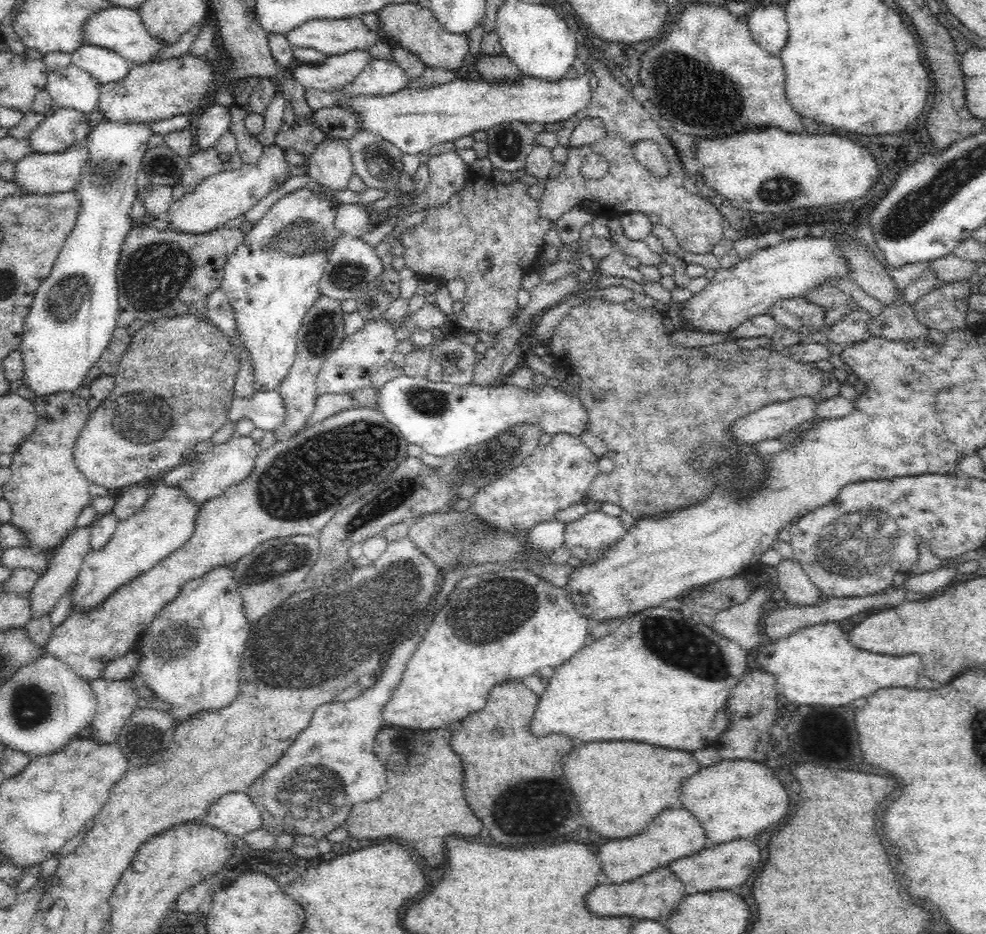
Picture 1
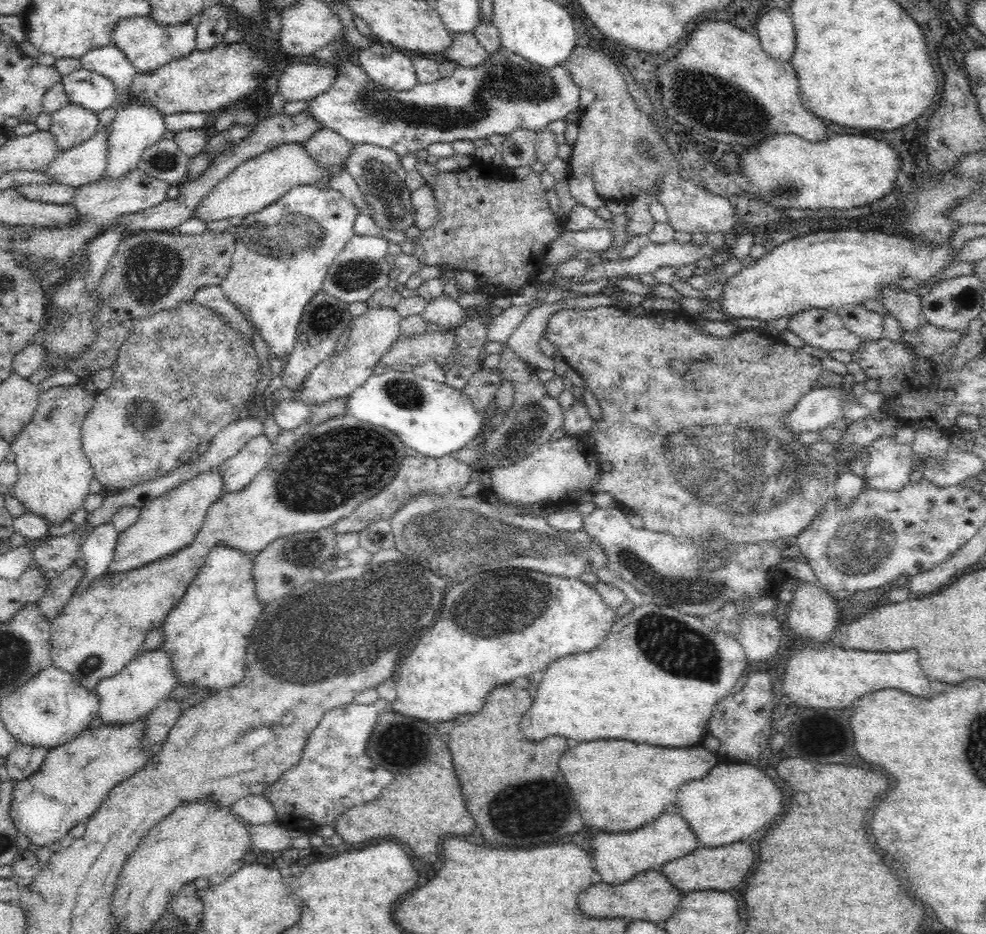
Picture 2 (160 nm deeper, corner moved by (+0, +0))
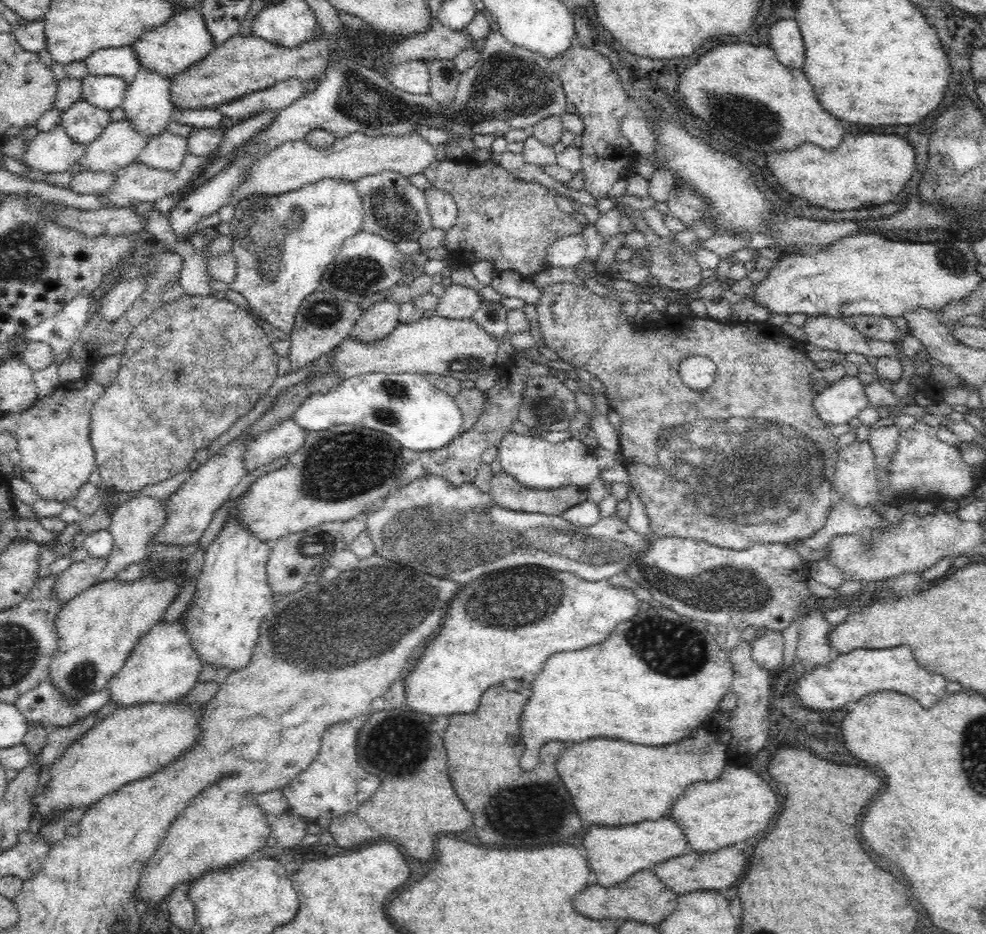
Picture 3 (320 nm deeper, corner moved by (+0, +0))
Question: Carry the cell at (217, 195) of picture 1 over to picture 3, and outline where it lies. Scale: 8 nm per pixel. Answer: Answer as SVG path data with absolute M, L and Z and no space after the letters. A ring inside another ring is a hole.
M354 132L345 138L336 137L332 146L316 149L302 140L292 140L272 149L262 160L258 160L248 178L232 193L230 202L235 204L240 198L252 194L278 196L302 188L305 184L317 182L324 178L342 179L354 183L360 178L374 176L380 172L394 172L404 177L422 175L430 164L438 162L436 147L422 139L418 132L400 137L381 135L377 138L364 133Z

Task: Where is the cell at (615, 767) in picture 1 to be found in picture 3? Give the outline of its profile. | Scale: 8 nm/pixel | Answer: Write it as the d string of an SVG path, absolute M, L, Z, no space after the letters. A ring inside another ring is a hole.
M702 726L694 734L688 734L686 740L662 748L610 738L586 740L566 748L556 762L556 770L582 820L618 826L662 818L686 786L702 780L716 780L729 764L727 756L727 744L719 734Z

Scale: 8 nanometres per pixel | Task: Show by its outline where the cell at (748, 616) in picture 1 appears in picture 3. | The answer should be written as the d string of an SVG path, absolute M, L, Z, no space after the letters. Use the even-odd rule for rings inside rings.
M766 631L762 638L758 638L758 640L754 639L754 642L752 642L752 652L754 661L772 674L783 664L784 637L782 632Z

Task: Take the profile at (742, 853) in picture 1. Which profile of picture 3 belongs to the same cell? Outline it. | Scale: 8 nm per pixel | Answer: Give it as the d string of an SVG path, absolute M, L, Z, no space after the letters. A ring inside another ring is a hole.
M720 848L716 852L690 852L666 860L654 868L654 874L676 894L694 891L720 890L738 882L746 872L746 856L736 848Z

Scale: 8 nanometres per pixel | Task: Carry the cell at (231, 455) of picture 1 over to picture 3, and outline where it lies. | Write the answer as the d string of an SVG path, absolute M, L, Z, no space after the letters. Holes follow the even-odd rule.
M292 417L282 420L270 430L260 432L247 444L245 450L246 470L250 473L263 468L277 458L293 455L302 448L307 431Z

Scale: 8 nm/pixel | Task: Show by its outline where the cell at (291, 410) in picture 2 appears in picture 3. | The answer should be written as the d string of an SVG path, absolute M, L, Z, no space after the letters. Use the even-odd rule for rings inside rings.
M374 372L343 380L326 394L312 394L291 416L306 431L326 430L334 425L370 428L390 435L402 447L420 451L438 450L458 437L462 413L454 399L417 373Z

